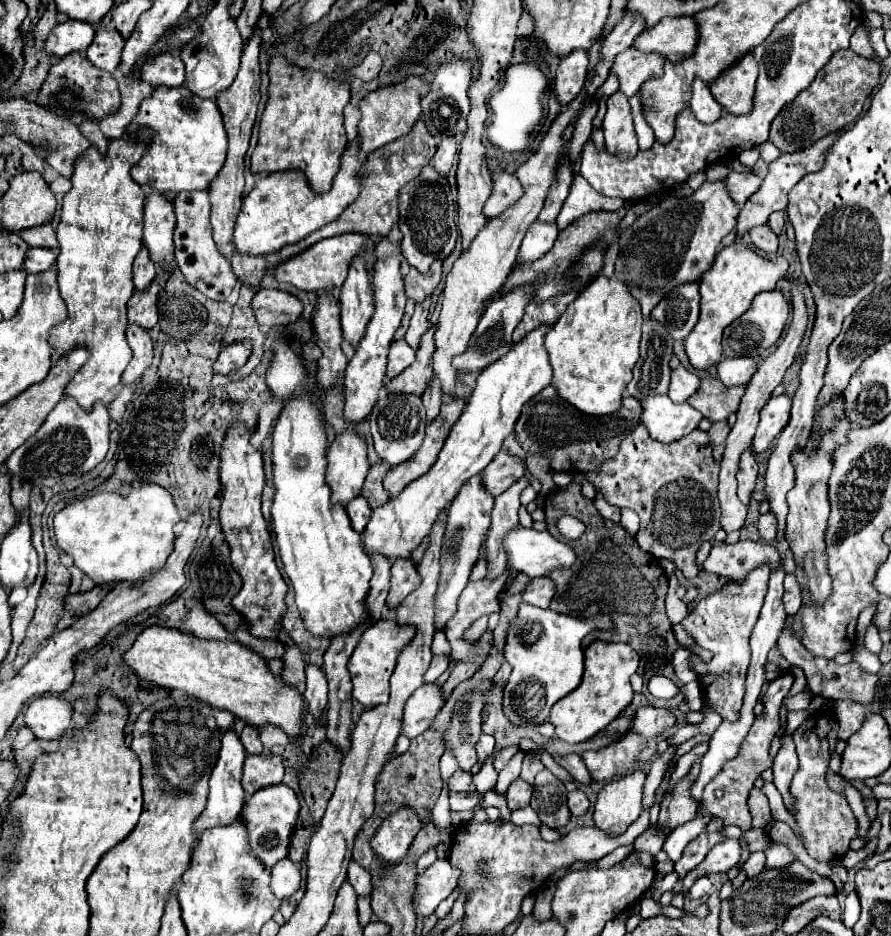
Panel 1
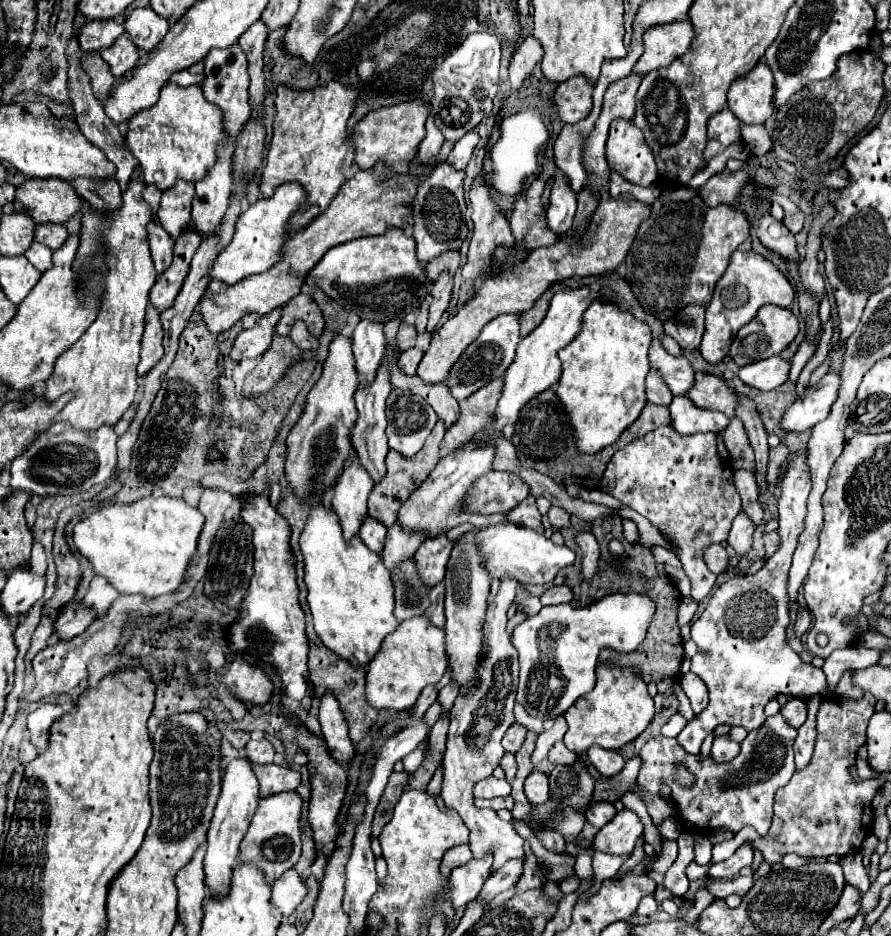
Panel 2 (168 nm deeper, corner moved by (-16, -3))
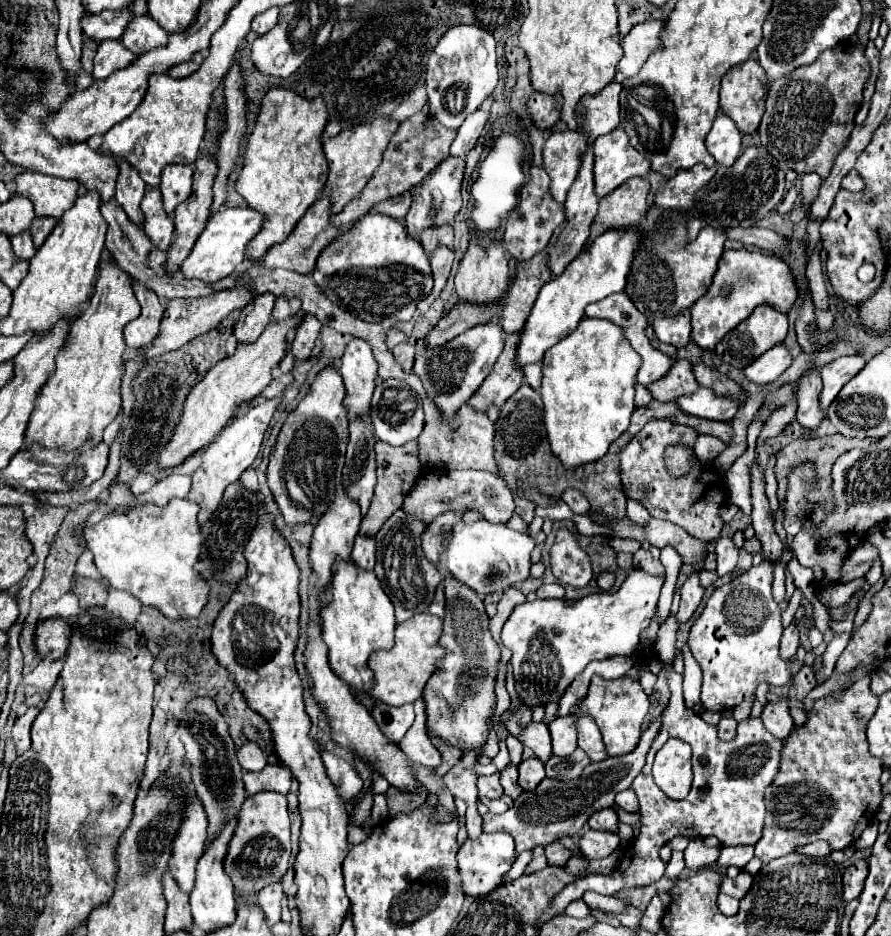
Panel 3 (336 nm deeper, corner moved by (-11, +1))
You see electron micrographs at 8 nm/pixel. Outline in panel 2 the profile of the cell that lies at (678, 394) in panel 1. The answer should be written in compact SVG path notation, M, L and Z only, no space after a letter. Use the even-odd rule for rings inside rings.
M652 342L650 346L650 364L658 368L676 396L686 396L694 386L694 368L686 358L670 356L660 342Z

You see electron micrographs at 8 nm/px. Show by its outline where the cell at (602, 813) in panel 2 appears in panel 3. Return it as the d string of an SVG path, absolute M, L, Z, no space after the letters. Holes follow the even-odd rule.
M605 808L605 810L599 810L595 812L591 818L589 818L589 828L591 830L607 830L607 832L617 832L617 814L613 808Z

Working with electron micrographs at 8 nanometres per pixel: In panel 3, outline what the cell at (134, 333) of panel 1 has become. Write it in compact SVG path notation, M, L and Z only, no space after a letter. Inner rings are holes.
M133 280L133 292L141 304L141 314L123 328L123 338L127 348L139 350L143 346L149 346L151 340L157 336L163 316L163 304L159 302L157 294L139 280Z

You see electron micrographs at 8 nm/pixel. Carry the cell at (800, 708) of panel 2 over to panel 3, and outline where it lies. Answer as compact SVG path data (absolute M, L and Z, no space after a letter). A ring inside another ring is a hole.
M779 700L779 702L767 702L761 716L763 718L763 726L779 740L785 740L793 728L793 720L789 714L789 704L787 700Z

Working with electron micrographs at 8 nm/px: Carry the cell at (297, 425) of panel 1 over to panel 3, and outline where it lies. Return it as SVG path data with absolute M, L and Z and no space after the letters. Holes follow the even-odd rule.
M357 536L351 560L359 568L353 562L345 560L337 560L333 564L333 600L321 610L323 640L329 648L331 670L343 682L347 682L353 692L369 696L373 688L373 670L367 664L369 654L375 650L389 650L393 646L393 630L397 622L393 616L393 604L383 592L379 580L373 576L373 572L363 572L373 570L375 566L375 540L367 536Z

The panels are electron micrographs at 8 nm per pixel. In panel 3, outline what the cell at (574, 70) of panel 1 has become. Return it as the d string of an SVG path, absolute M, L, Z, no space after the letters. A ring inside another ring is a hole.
M533 92L531 98L527 100L527 114L539 130L549 130L551 126L555 126L555 122L559 120L559 112L561 112L559 96L551 98L547 94Z

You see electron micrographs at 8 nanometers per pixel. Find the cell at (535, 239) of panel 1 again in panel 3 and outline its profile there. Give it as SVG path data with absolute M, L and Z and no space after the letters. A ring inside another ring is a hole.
M555 130L543 146L543 170L551 176L551 194L561 204L579 174L587 144L589 136L585 132Z

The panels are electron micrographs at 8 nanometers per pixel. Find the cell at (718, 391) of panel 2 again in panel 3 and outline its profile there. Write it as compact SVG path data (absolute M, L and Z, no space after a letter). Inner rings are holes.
M675 360L675 364L671 366L671 372L667 372L663 380L655 380L655 384L647 386L651 396L659 402L677 400L683 394L693 394L697 388L699 384L695 382L689 360Z

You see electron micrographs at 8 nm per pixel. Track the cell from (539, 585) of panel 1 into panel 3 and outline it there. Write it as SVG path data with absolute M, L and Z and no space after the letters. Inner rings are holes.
M543 584L537 590L537 598L565 598L565 590L561 584Z

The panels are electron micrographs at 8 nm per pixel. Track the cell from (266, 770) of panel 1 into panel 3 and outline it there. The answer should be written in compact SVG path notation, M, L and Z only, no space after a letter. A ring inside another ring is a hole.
M267 764L259 772L243 772L243 782L245 782L247 794L257 794L257 792L263 792L263 790L287 794L291 780L293 780L291 770L277 766L277 764L275 766Z

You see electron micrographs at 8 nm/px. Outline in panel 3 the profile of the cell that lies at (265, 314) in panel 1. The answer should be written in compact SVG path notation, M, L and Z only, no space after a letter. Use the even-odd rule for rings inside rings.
M305 314L303 322L297 328L297 334L291 342L291 350L289 350L291 356L295 360L307 360L311 356L311 350L315 346L315 340L317 340L319 332L321 332L321 322L315 316Z

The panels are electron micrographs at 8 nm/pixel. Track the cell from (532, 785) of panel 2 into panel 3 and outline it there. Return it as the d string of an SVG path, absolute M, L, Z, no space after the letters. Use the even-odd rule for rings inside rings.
M539 758L521 760L519 768L519 786L523 790L533 790L545 778L545 766Z

